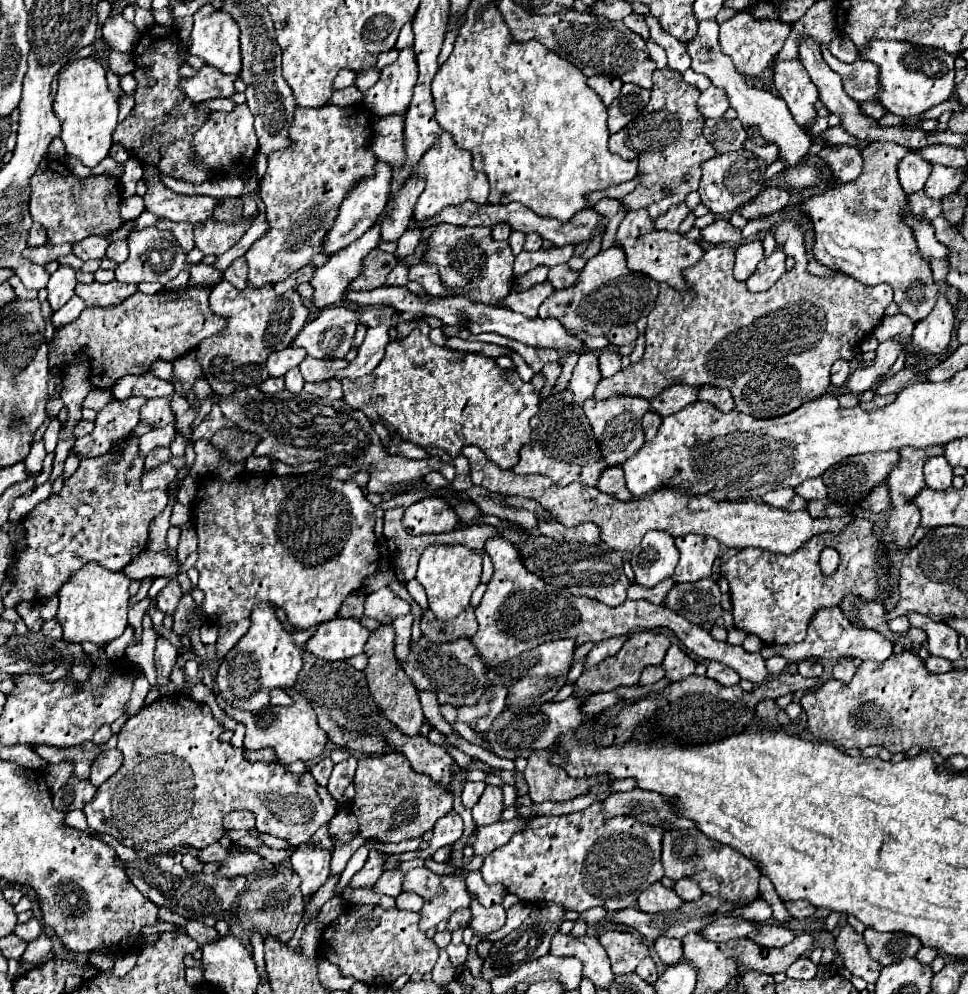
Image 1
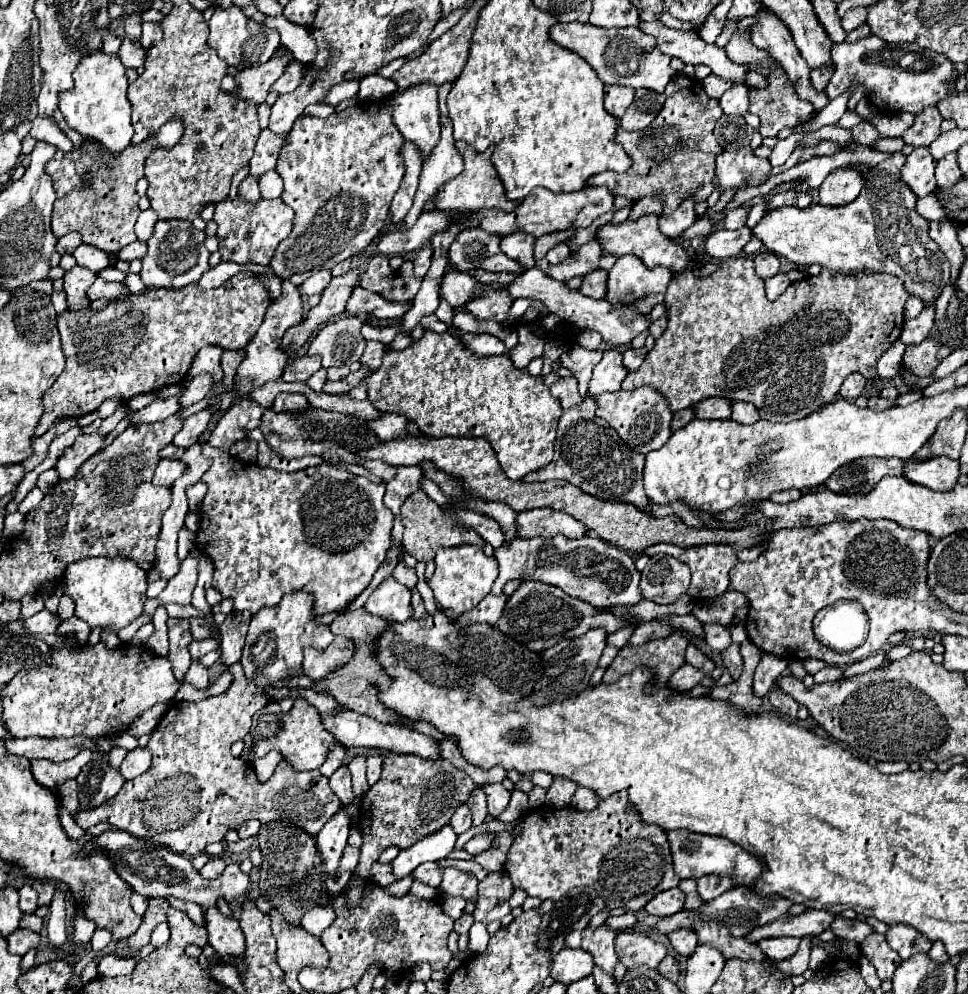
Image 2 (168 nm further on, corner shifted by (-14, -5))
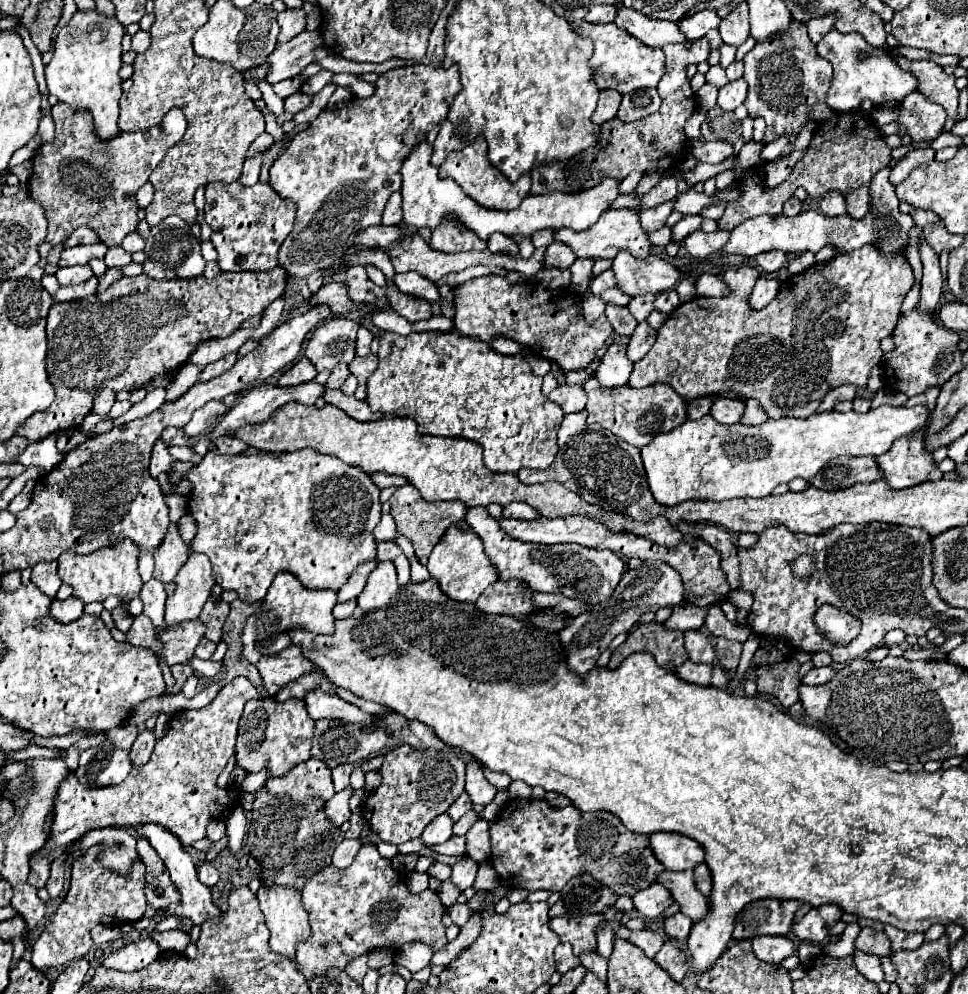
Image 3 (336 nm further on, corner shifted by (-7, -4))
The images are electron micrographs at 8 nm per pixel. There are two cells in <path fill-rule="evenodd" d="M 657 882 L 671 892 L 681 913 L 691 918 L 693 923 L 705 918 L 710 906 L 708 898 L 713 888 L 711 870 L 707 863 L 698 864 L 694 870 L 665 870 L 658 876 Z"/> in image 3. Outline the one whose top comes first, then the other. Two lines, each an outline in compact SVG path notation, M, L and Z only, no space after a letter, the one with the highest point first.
M707 863L698 864L698 866L695 867L694 882L696 887L699 889L699 892L708 899L712 894L713 879L711 877L711 870L709 870Z
M694 870L673 872L663 871L657 882L663 884L673 895L674 903L680 907L681 913L691 918L693 923L705 918L709 910L709 900L703 896L694 882Z

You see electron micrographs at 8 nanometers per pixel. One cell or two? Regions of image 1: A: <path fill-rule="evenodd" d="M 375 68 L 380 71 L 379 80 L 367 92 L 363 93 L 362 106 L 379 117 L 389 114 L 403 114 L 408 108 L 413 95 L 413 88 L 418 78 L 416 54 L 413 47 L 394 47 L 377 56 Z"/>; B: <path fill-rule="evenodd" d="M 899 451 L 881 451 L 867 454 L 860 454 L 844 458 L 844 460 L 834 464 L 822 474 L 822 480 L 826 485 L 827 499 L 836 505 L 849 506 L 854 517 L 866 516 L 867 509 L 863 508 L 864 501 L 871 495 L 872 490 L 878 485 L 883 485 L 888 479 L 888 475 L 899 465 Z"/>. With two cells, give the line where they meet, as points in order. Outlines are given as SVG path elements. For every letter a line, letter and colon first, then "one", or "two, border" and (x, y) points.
A: two, border (398, 47), (394, 61), (386, 65), (381, 71)
B: one

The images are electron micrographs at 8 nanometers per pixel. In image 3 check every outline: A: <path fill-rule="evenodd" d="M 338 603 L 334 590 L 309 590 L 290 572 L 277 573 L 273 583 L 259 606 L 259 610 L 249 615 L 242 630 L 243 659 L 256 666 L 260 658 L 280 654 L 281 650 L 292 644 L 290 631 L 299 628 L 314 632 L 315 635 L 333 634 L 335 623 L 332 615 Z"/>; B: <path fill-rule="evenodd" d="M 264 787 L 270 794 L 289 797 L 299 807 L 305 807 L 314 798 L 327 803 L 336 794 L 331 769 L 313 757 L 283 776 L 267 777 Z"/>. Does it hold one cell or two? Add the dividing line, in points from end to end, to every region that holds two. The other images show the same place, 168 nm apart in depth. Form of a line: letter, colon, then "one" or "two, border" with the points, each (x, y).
A: one
B: one

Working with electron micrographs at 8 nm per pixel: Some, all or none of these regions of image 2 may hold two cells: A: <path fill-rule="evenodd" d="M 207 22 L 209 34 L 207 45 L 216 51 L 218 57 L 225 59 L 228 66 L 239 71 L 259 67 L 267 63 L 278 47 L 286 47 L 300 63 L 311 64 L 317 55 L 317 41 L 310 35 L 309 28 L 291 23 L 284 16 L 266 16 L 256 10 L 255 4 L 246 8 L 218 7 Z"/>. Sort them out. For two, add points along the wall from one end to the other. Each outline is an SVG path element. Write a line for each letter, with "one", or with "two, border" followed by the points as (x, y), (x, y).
A: two, border (243, 8), (243, 11), (257, 22), (275, 28), (279, 32), (281, 45)

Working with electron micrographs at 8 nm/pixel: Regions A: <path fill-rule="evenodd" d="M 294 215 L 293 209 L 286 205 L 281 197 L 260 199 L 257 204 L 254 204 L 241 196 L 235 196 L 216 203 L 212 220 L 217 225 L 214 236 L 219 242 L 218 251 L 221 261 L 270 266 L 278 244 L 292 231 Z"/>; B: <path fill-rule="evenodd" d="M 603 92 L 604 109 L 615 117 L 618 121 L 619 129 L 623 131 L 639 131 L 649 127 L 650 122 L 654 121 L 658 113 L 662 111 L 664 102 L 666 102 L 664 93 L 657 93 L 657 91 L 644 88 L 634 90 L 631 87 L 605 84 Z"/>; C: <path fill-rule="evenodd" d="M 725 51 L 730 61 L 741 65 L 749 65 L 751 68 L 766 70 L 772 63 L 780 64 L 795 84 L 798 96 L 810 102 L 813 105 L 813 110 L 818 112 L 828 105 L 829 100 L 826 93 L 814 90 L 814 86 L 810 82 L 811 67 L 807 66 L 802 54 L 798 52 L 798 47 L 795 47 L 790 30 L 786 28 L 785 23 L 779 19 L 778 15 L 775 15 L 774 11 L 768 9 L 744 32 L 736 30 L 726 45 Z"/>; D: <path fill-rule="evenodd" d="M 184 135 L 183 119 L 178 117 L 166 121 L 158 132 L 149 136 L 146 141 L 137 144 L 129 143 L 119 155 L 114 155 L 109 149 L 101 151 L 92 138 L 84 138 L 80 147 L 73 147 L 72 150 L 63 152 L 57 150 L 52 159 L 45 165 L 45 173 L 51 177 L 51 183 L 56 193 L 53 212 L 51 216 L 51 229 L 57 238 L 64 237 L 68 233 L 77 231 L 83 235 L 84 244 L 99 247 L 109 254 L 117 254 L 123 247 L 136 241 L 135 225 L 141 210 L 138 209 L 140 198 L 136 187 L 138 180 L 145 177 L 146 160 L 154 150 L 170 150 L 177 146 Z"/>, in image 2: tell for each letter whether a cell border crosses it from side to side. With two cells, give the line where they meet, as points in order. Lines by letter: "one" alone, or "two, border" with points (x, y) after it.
A: one
B: two, border (635, 90), (633, 99), (618, 121)
C: two, border (749, 28), (750, 41), (759, 49), (764, 50), (773, 62)
D: one

